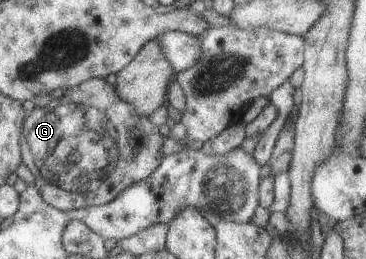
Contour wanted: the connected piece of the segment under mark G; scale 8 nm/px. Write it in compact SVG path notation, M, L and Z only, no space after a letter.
M94 78L86 80L73 88L66 89L61 98L49 99L49 103L42 108L34 108L29 116L23 121L20 140L20 151L22 154L22 163L31 167L31 174L34 178L34 186L40 194L41 200L44 200L49 206L60 211L68 211L71 209L80 209L90 206L99 206L111 202L116 196L127 187L139 182L141 179L147 178L161 162L163 154L161 146L165 141L163 136L164 129L153 126L146 116L135 114L133 109L124 103L114 93L113 86L106 83L102 79Z

